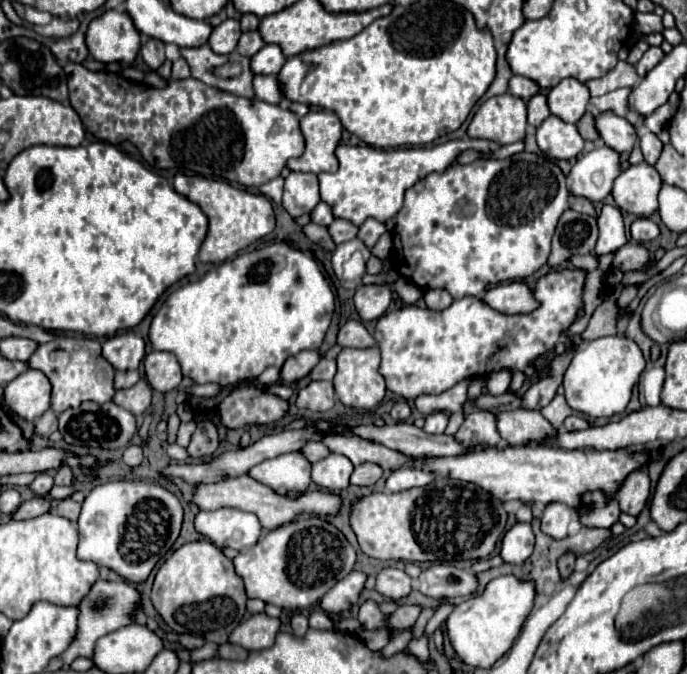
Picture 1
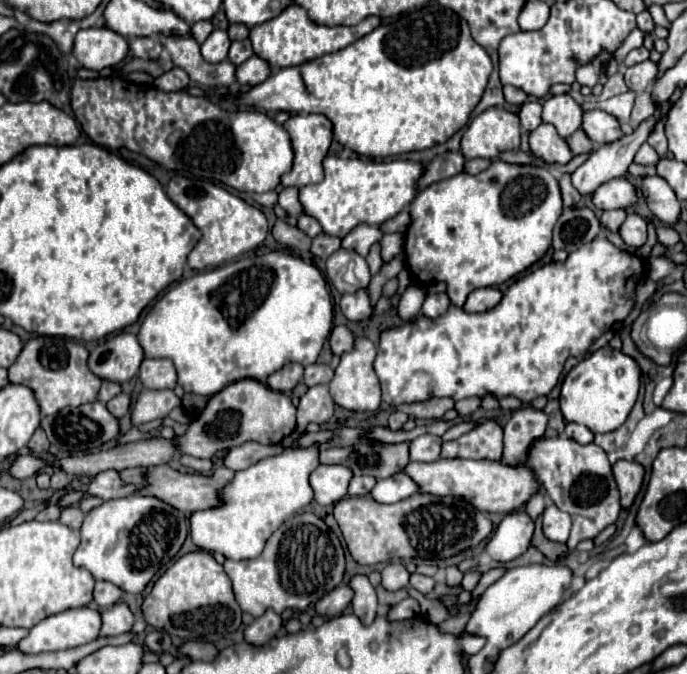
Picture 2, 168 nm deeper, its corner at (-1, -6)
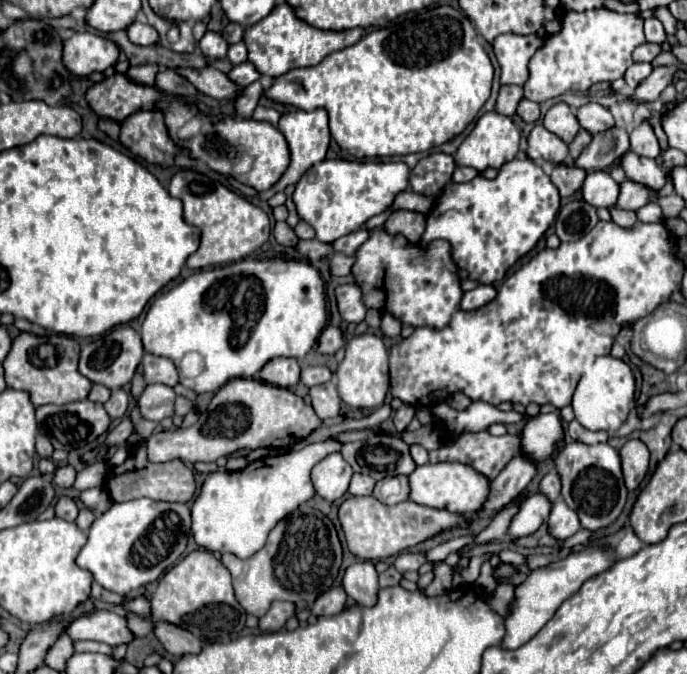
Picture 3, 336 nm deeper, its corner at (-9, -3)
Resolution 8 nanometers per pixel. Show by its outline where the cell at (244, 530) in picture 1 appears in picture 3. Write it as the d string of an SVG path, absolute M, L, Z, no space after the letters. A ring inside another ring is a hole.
M330 437L298 451L256 459L240 471L210 473L192 505L194 541L212 553L234 553L240 559L252 557L262 549L270 529L286 517L286 513L292 513L300 503L314 497L310 469L334 451L340 451L340 443Z

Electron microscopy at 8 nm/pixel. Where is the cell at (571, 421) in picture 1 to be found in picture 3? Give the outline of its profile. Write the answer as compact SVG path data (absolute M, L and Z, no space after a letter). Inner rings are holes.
M576 419L570 421L570 425L568 425L568 435L570 435L574 441L582 441L582 443L588 443L588 445L604 443L604 441L608 439L608 433L606 433L606 431L590 431L590 429L582 427Z

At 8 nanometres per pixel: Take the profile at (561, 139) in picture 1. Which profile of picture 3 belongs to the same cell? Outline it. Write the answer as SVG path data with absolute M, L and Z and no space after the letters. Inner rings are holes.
M536 125L528 135L526 155L532 161L548 161L558 165L566 161L568 145L560 137L554 137L554 133L550 133L544 125Z

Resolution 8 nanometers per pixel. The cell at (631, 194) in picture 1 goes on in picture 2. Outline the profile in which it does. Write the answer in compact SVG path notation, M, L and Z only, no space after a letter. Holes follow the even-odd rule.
M614 178L594 192L594 204L600 210L628 210L638 204L638 190L626 178Z

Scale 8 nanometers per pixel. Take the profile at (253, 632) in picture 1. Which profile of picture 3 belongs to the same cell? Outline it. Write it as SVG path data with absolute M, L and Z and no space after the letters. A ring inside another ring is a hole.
M274 601L274 605L268 609L268 613L260 619L260 629L262 631L280 631L294 615L294 603L290 601Z

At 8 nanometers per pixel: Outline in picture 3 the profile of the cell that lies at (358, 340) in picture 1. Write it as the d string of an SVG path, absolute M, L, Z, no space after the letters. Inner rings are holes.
M326 325L316 341L316 351L322 355L334 355L340 347L344 347L342 331L334 325Z

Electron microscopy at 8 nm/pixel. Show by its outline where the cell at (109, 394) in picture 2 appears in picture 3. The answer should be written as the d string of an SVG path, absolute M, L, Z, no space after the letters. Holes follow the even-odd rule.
M92 385L90 393L88 393L88 399L94 401L94 403L106 403L110 399L110 389L106 389L102 385Z

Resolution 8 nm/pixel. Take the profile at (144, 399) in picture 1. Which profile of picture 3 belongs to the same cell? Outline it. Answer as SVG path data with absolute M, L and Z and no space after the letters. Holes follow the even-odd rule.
M114 389L112 395L110 395L110 399L104 403L104 409L110 415L110 419L120 419L120 417L126 415L128 403L130 403L128 393L124 389Z

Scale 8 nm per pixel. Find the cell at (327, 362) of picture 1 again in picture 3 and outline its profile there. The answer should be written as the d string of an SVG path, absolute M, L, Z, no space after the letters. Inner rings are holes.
M316 365L316 367L304 367L302 373L300 373L300 381L306 385L306 387L314 387L314 385L320 385L320 383L326 383L332 379L332 371L328 367L322 367L322 365Z

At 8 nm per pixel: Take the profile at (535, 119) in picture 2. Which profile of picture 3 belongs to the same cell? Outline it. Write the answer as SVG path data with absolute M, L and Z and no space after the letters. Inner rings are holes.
M522 99L518 103L516 115L522 117L522 121L526 121L526 123L536 123L538 117L540 117L540 107L538 107L538 103L534 103L530 99Z

